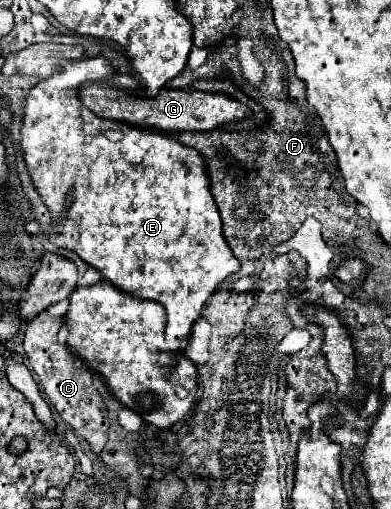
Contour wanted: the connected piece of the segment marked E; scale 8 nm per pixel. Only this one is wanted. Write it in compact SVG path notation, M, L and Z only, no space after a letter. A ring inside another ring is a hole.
M103 55L99 57L83 57L83 59L75 59L75 61L67 61L63 63L63 71L59 75L51 75L49 79L41 79L25 97L25 119L23 119L23 139L21 139L21 147L23 147L23 155L25 155L25 163L29 169L29 175L33 179L33 185L37 187L39 195L43 197L45 205L51 211L51 217L55 219L53 225L53 243L57 247L67 247L73 249L85 263L89 263L91 267L95 267L97 271L101 271L101 275L111 281L117 289L127 291L133 297L139 299L149 299L149 301L159 301L165 311L167 311L167 329L165 329L165 341L159 347L161 355L159 361L163 365L169 365L175 361L175 355L183 353L185 345L187 345L187 337L191 333L191 327L195 323L197 317L201 317L201 309L207 301L207 297L215 291L215 287L227 277L233 275L241 269L239 261L235 259L231 247L225 241L223 235L223 223L221 223L221 215L217 209L217 203L211 195L211 181L209 181L209 173L207 173L207 163L203 159L203 155L199 151L195 151L193 147L187 147L183 143L179 143L175 137L163 133L163 131L153 131L153 129L143 129L143 127L133 127L129 123L121 123L121 121L113 121L113 119L103 119L93 115L93 111L89 111L79 97L79 89L85 81L111 81L115 75L115 69L111 65L109 59L105 59Z

